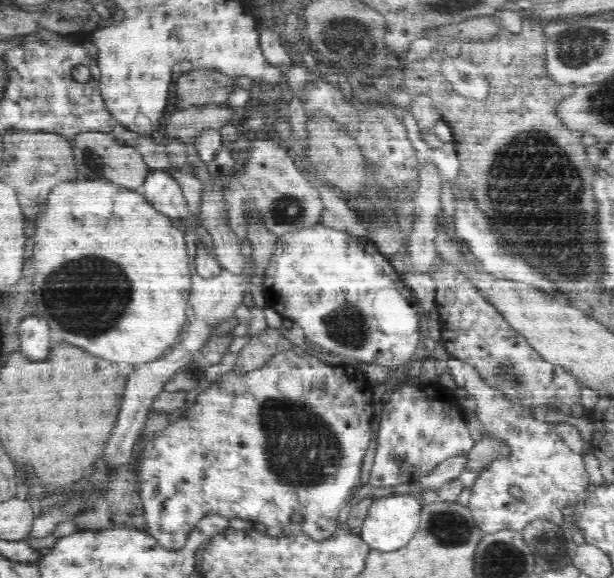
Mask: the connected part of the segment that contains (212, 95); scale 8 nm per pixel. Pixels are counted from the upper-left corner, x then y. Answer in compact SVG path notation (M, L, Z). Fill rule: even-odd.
M205 67L193 68L188 73L176 75L175 89L179 106L189 108L209 103L223 105L238 87L235 79L235 76Z

